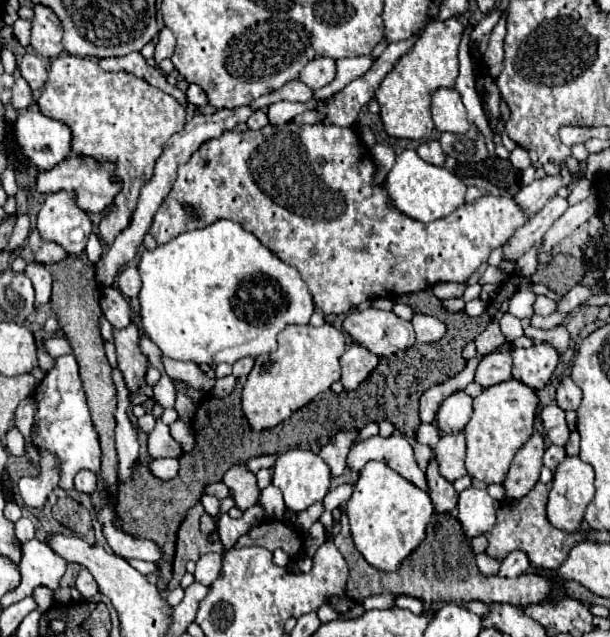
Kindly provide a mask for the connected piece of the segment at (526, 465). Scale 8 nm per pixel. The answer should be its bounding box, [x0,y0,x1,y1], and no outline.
[504,433,546,499]

